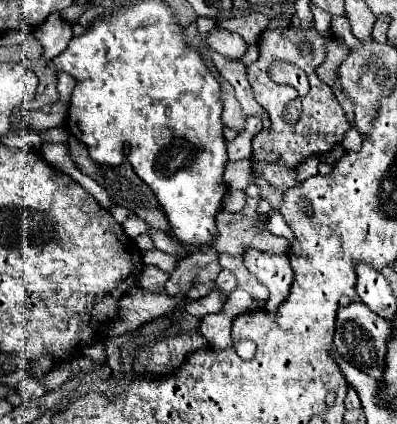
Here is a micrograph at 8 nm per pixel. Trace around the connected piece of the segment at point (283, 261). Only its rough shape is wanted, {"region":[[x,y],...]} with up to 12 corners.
{"region":[[248,247],[246,269],[268,287],[266,311],[290,293],[294,273],[288,255]]}

